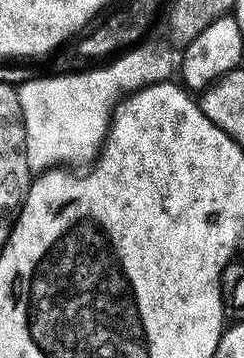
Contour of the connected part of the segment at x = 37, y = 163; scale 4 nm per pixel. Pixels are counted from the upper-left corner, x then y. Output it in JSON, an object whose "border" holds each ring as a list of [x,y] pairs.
{"border":[[[136,45],[118,56],[112,57],[106,64],[99,64],[96,70],[83,70],[80,74],[59,74],[56,78],[35,78],[25,90],[25,125],[27,128],[27,163],[33,172],[42,172],[55,167],[74,154],[84,154],[88,160],[98,155],[107,128],[111,125],[111,115],[124,92],[136,88],[151,86],[155,82],[166,82],[176,73],[177,66],[171,63],[170,45],[143,46]]]}

